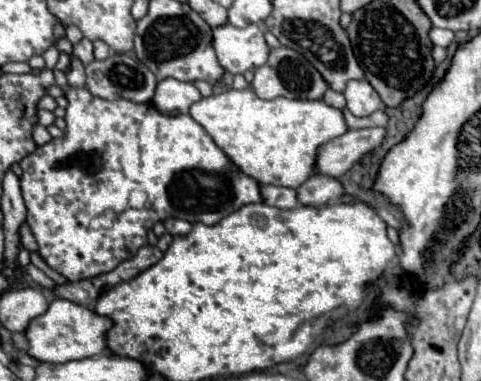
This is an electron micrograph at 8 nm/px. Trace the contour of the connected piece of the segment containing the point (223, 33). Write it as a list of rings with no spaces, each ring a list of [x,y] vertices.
[[[230,24],[212,28],[214,50],[220,66],[230,74],[244,74],[266,64],[270,48],[264,42],[264,32],[256,24],[234,28]]]

